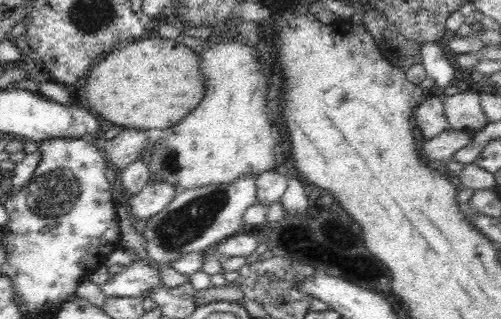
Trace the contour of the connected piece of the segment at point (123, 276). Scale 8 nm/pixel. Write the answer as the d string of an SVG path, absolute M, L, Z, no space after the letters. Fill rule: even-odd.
M139 259L124 267L119 274L110 275L100 286L105 297L142 297L161 286L160 272L156 266Z

